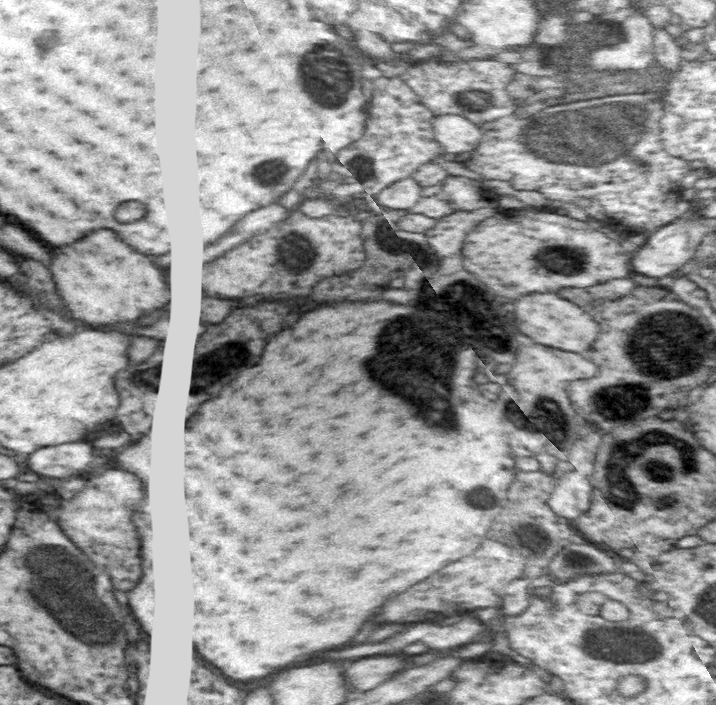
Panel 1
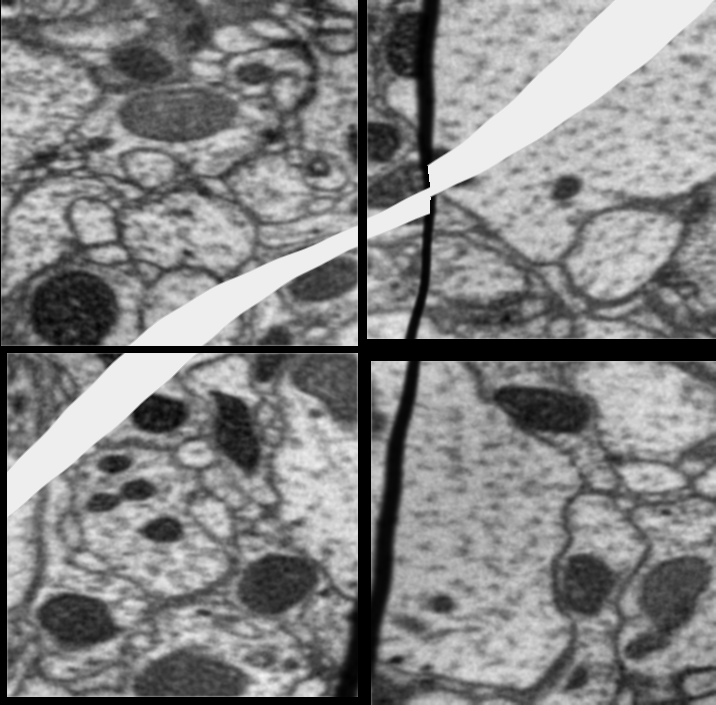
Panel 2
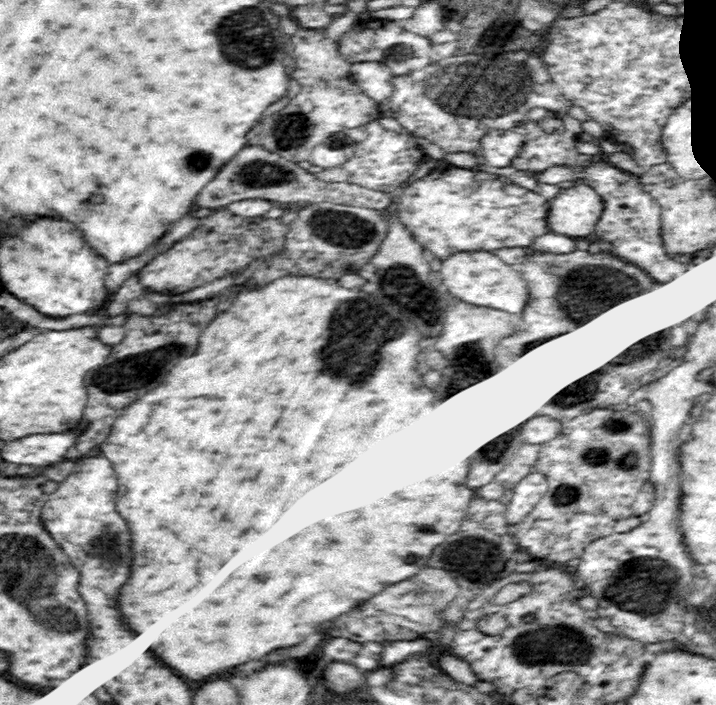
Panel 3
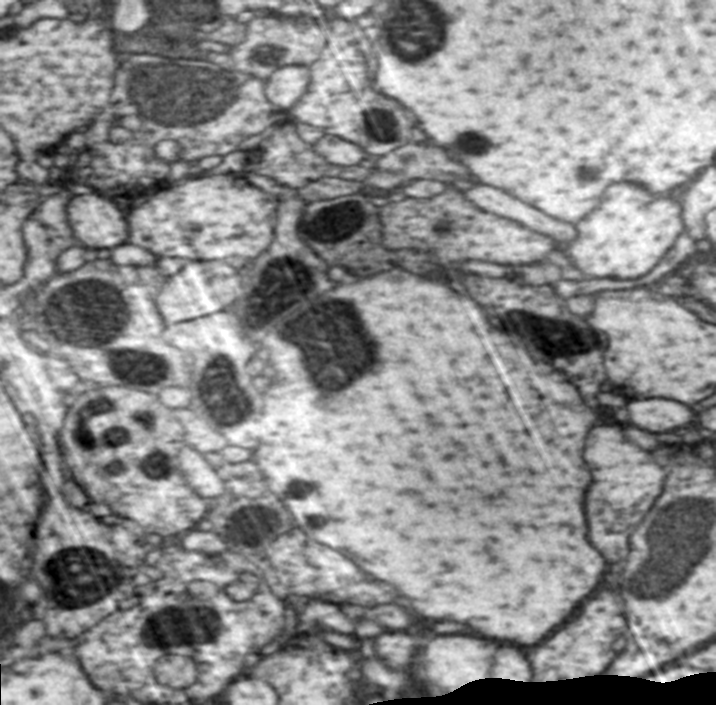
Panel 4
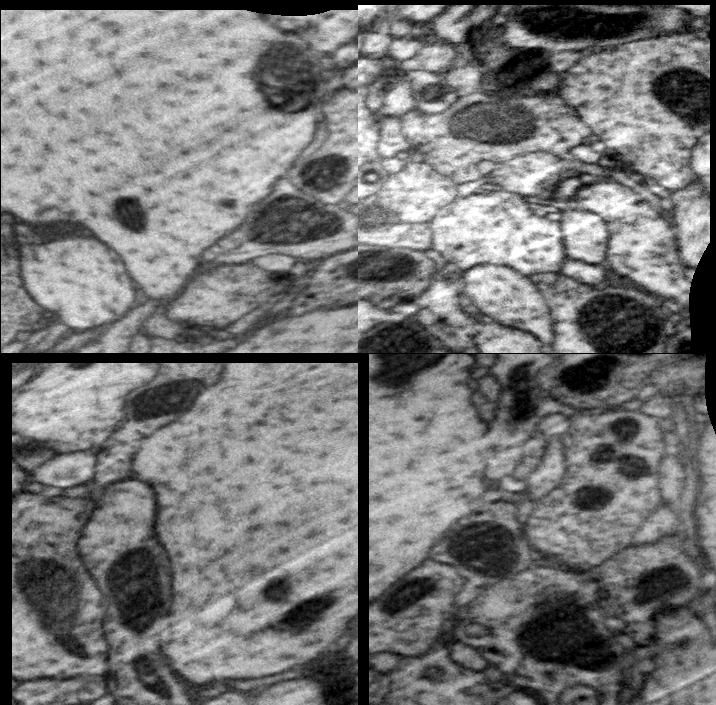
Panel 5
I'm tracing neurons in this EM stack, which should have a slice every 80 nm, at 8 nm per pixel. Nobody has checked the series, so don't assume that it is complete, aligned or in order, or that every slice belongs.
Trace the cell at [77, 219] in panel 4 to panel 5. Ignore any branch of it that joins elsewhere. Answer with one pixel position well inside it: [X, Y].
[585, 234]

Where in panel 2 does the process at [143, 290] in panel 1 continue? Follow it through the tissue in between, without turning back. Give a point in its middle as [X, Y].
[622, 249]

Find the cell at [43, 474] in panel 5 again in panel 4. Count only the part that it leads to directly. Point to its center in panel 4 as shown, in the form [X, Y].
[656, 416]

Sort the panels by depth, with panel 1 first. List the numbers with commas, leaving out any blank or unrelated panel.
1, 4, 3, 2, 5

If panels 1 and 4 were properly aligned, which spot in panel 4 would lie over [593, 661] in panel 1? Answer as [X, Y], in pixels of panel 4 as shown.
[208, 648]

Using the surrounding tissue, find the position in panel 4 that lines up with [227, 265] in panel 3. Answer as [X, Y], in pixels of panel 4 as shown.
[456, 242]

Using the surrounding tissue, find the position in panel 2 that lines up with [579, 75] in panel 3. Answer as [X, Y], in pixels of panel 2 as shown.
[60, 105]

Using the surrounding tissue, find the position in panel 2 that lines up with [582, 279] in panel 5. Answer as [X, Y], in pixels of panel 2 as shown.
[107, 260]

